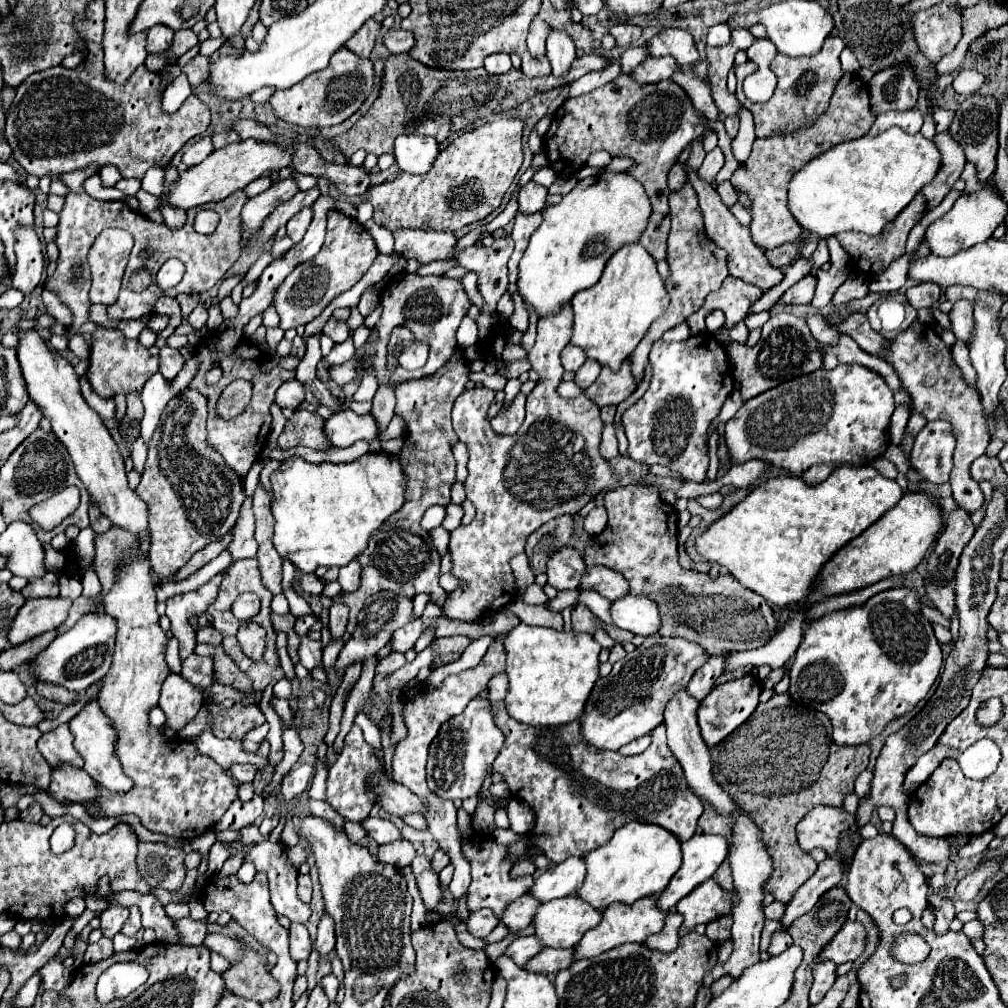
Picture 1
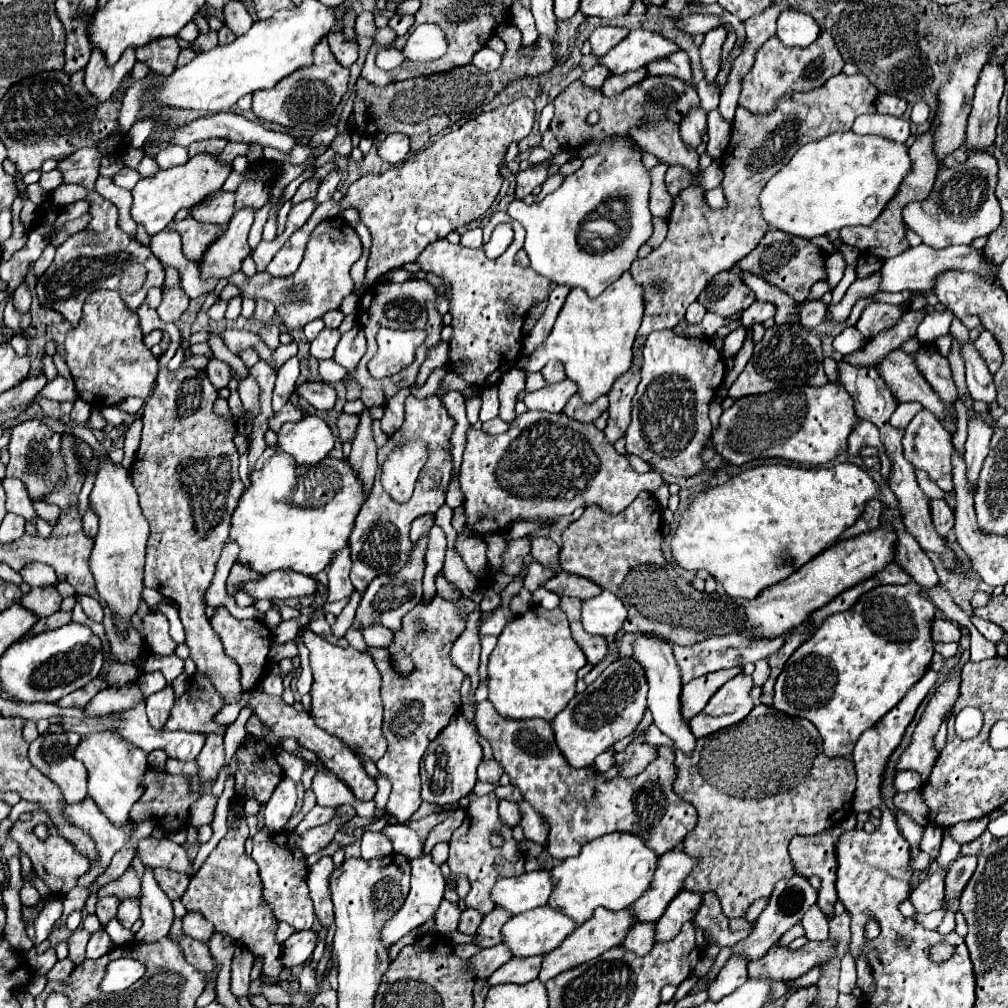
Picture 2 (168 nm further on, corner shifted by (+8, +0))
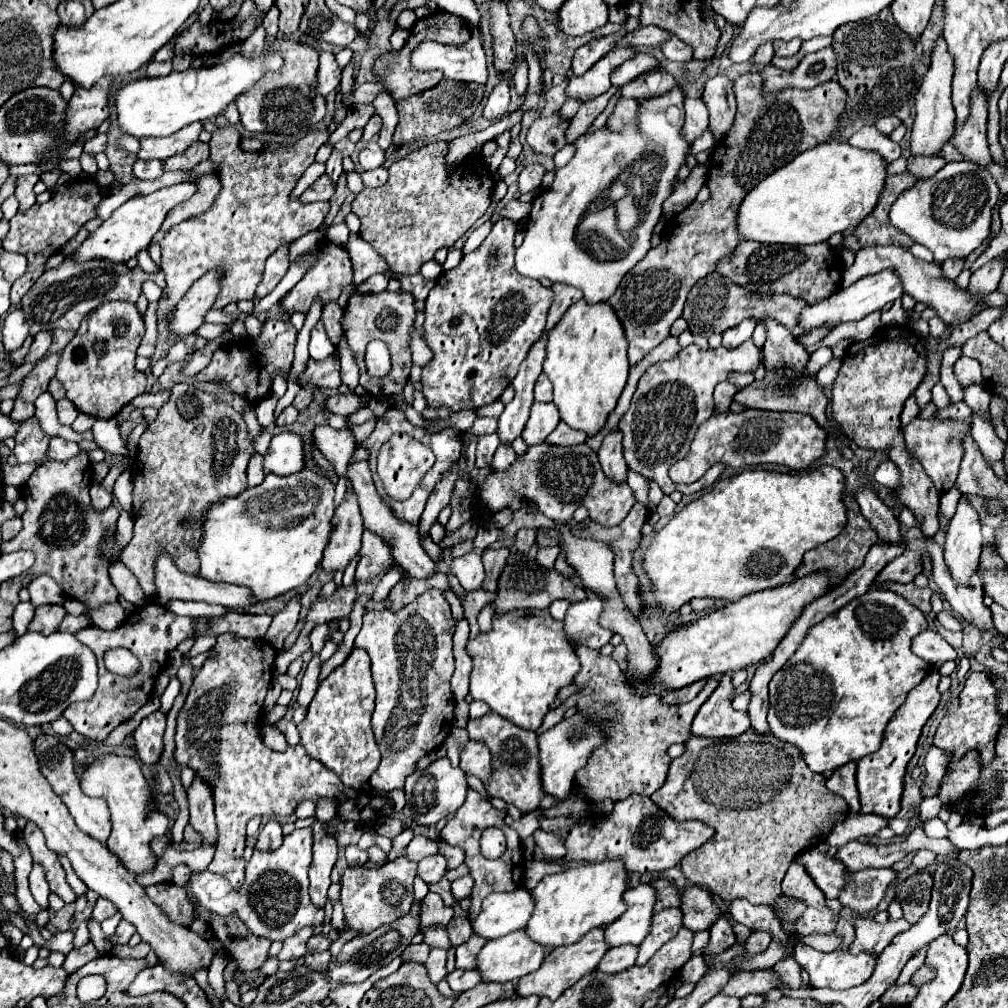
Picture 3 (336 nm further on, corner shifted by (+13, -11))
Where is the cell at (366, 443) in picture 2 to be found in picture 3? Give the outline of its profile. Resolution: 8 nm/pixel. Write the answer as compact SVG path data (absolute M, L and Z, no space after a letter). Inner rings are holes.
M349 488L345 492L343 502L335 510L335 530L331 534L329 546L321 562L325 572L345 572L347 564L357 556L361 548L361 532L363 532L363 518L357 494L353 488Z

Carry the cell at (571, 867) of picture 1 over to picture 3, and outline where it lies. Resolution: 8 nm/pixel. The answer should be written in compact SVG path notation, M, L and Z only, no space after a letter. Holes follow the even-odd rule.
M515 888L515 892L495 892L483 900L481 914L473 922L473 932L483 938L501 938L513 930L525 928L535 900L529 890Z

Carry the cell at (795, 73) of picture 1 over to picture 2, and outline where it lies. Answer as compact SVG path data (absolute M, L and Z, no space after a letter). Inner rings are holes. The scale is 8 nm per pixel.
M822 31L818 39L804 47L784 47L780 45L778 37L772 37L770 41L760 47L754 67L750 69L748 77L742 81L742 93L740 93L740 105L754 111L754 113L768 113L776 107L778 97L782 97L788 91L810 91L820 85L824 85L830 77L840 73L844 67L844 59L838 53L832 35L828 31Z

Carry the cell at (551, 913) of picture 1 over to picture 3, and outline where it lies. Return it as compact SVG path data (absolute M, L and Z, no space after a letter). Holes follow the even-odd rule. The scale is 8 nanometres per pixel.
M515 930L499 940L489 940L477 954L477 970L483 974L485 982L515 982L521 976L535 972L549 948L533 944L527 938L527 930Z

